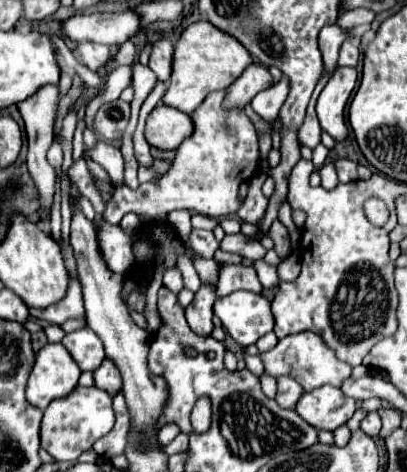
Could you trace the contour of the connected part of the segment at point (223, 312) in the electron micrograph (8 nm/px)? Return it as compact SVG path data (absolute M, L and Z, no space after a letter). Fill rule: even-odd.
M237 290L229 296L217 296L213 314L241 346L255 344L261 336L273 330L271 304L265 296L255 292Z

